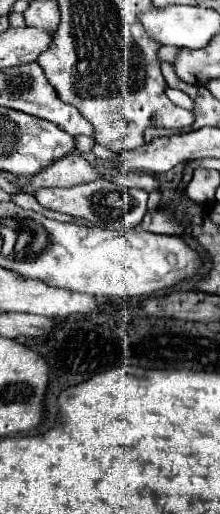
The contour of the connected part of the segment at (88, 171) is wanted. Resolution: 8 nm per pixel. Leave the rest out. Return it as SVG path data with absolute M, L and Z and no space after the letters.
M69 154L69 156L53 162L51 166L47 166L39 174L35 174L31 178L31 182L27 182L23 186L23 192L35 196L35 192L39 188L63 188L63 186L97 180L97 178L99 178L97 170L85 158L81 158L77 154Z

